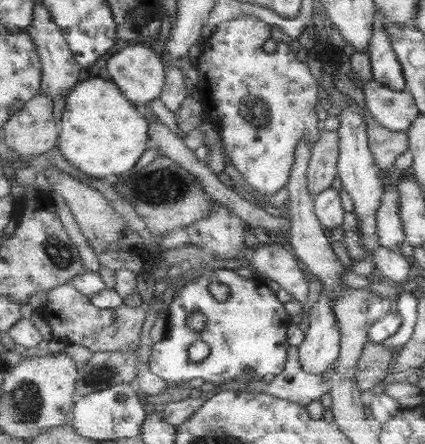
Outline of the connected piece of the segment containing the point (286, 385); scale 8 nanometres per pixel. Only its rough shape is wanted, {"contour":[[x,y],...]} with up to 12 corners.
{"contour":[[288,349],[283,374],[251,391],[309,405],[330,393],[328,379],[304,371]]}

